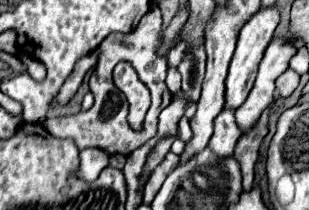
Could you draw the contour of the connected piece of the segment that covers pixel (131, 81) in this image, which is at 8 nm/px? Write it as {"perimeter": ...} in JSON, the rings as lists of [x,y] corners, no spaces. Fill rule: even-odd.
{"perimeter":[[[118,63],[114,67],[114,85],[125,95],[130,109],[128,109],[128,123],[134,131],[142,129],[142,121],[148,111],[151,97],[146,85],[142,83],[132,65]]]}

